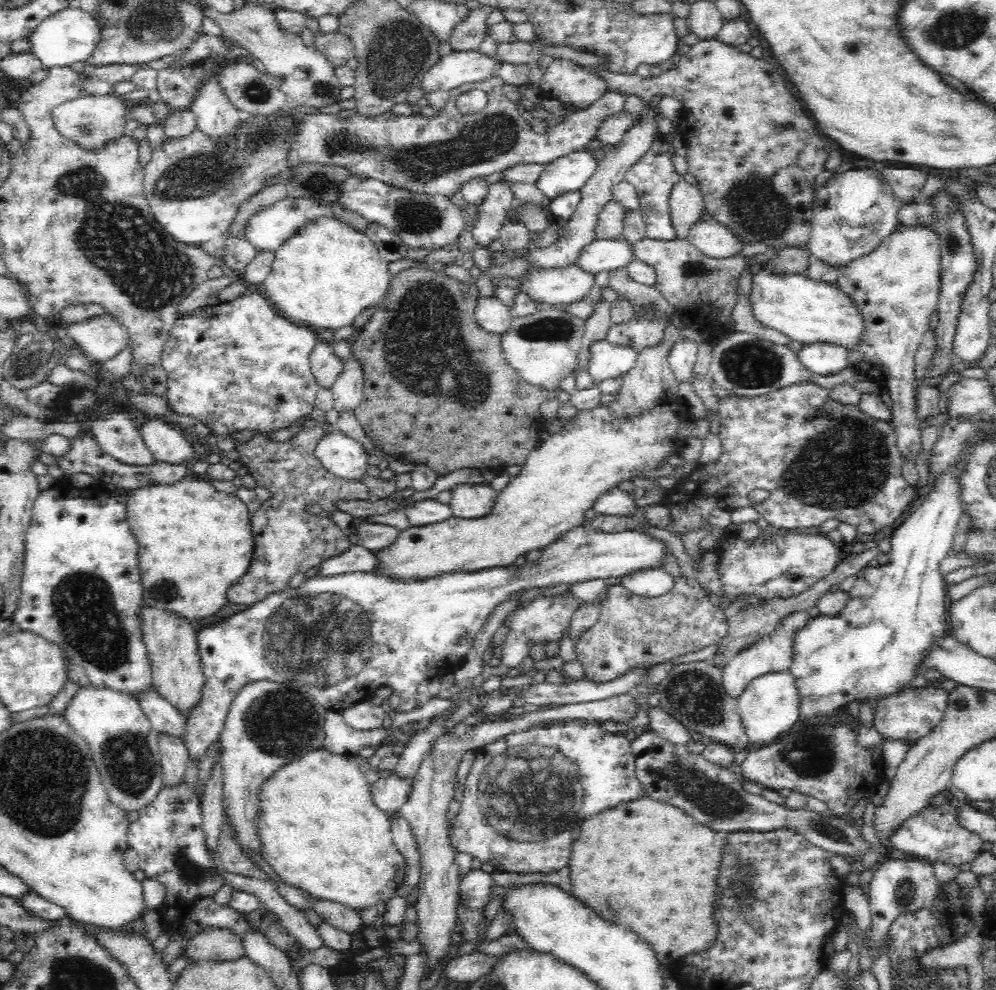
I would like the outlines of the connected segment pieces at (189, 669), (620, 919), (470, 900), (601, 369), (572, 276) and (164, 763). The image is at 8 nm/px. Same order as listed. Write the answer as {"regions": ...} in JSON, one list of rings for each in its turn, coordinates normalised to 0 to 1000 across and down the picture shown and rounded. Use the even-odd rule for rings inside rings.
{"regions":[[[[145,610],[143,611],[142,627],[153,673],[155,696],[157,696],[159,702],[171,710],[171,713],[177,715],[186,726],[190,726],[194,715],[202,709],[203,696],[207,691],[202,663],[199,659],[198,638],[187,626]]],[[[644,804],[641,808],[636,808],[631,812],[624,811],[613,817],[608,817],[602,822],[594,823],[588,826],[585,833],[579,839],[576,853],[573,854],[573,864],[571,865],[571,887],[573,891],[572,902],[576,907],[584,910],[590,917],[594,917],[602,927],[606,927],[611,932],[627,934],[639,943],[642,943],[651,951],[651,954],[660,962],[660,969],[665,971],[667,975],[671,973],[681,972],[689,965],[696,965],[708,961],[714,957],[720,949],[721,935],[717,929],[717,919],[719,919],[719,897],[721,897],[721,883],[723,883],[723,869],[725,869],[725,861],[727,861],[727,853],[732,841],[717,840],[715,836],[705,834],[701,828],[697,828],[695,824],[689,824],[684,816],[677,816],[673,812],[667,812],[657,808],[652,804]]],[[[472,878],[466,887],[461,891],[462,909],[466,917],[483,921],[488,917],[488,913],[495,909],[494,895],[496,891],[492,882],[483,878]]],[[[608,343],[592,347],[592,363],[589,376],[595,386],[629,378],[640,365],[641,356],[631,349],[611,347]]],[[[578,266],[553,272],[538,272],[534,269],[521,285],[522,294],[539,307],[573,308],[590,300],[596,287],[596,277],[584,273]]],[[[160,742],[162,775],[165,795],[175,796],[186,789],[187,774],[191,768],[188,754],[171,742]]]]}

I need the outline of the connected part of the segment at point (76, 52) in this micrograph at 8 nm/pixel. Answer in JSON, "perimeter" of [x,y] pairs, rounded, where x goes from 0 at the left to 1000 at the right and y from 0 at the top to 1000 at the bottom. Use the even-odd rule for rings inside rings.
{"perimeter":[[[73,4],[62,9],[49,19],[43,20],[29,36],[30,54],[40,59],[44,70],[53,68],[70,68],[76,63],[86,63],[101,39],[99,21],[80,6]]]}

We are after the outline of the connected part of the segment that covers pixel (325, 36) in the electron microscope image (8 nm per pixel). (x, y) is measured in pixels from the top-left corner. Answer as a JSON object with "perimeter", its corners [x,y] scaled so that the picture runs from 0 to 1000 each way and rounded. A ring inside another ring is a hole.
{"perimeter":[[[339,30],[332,33],[320,32],[316,36],[315,49],[323,54],[336,68],[347,66],[355,57],[356,51],[351,38]]]}

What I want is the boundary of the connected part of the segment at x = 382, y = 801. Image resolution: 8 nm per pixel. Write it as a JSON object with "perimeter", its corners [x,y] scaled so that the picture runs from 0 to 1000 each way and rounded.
{"perimeter":[[[397,780],[381,786],[372,792],[372,803],[379,815],[386,820],[401,818],[403,814],[410,808],[415,793],[416,784],[410,786],[402,786]]]}

